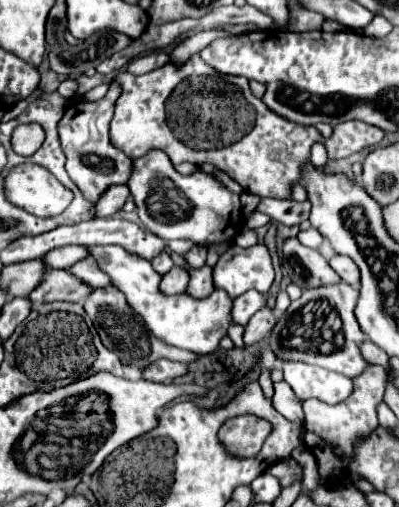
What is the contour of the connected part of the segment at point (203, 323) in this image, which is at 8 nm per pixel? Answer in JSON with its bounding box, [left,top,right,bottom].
[87,247,231,353]

